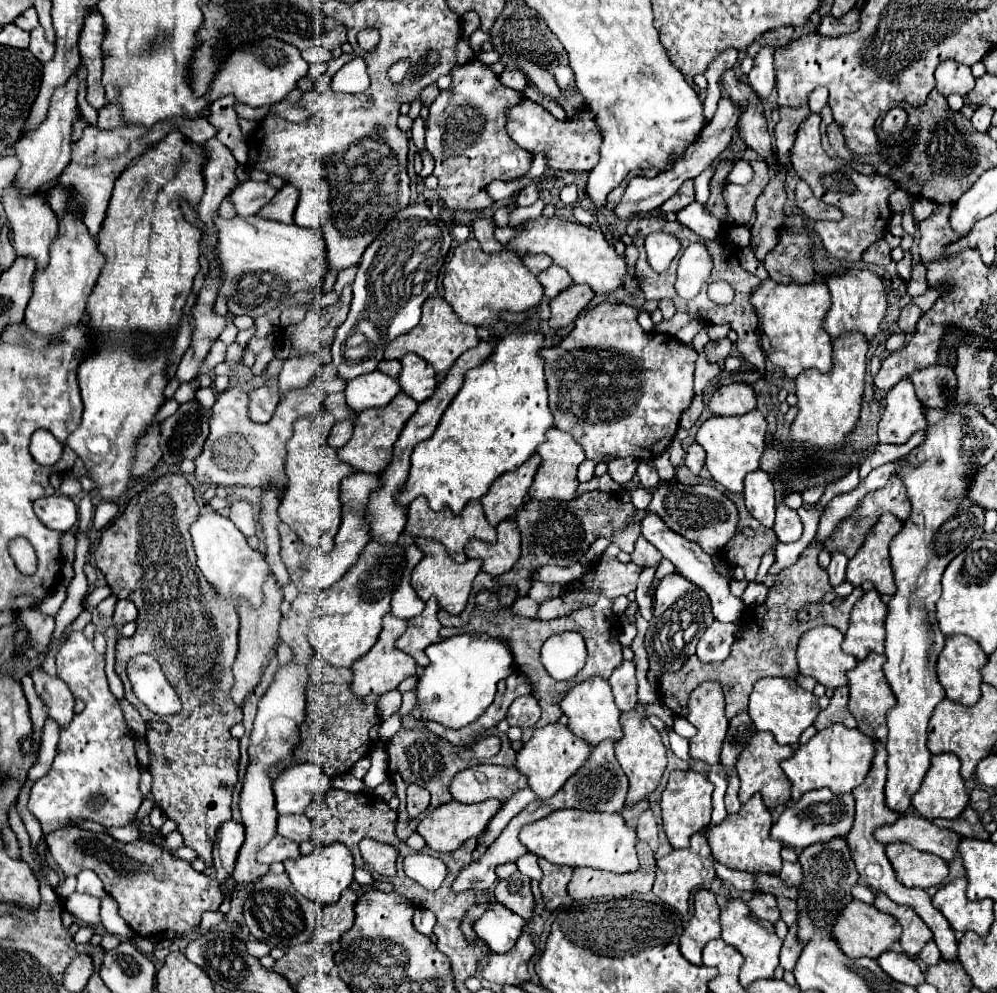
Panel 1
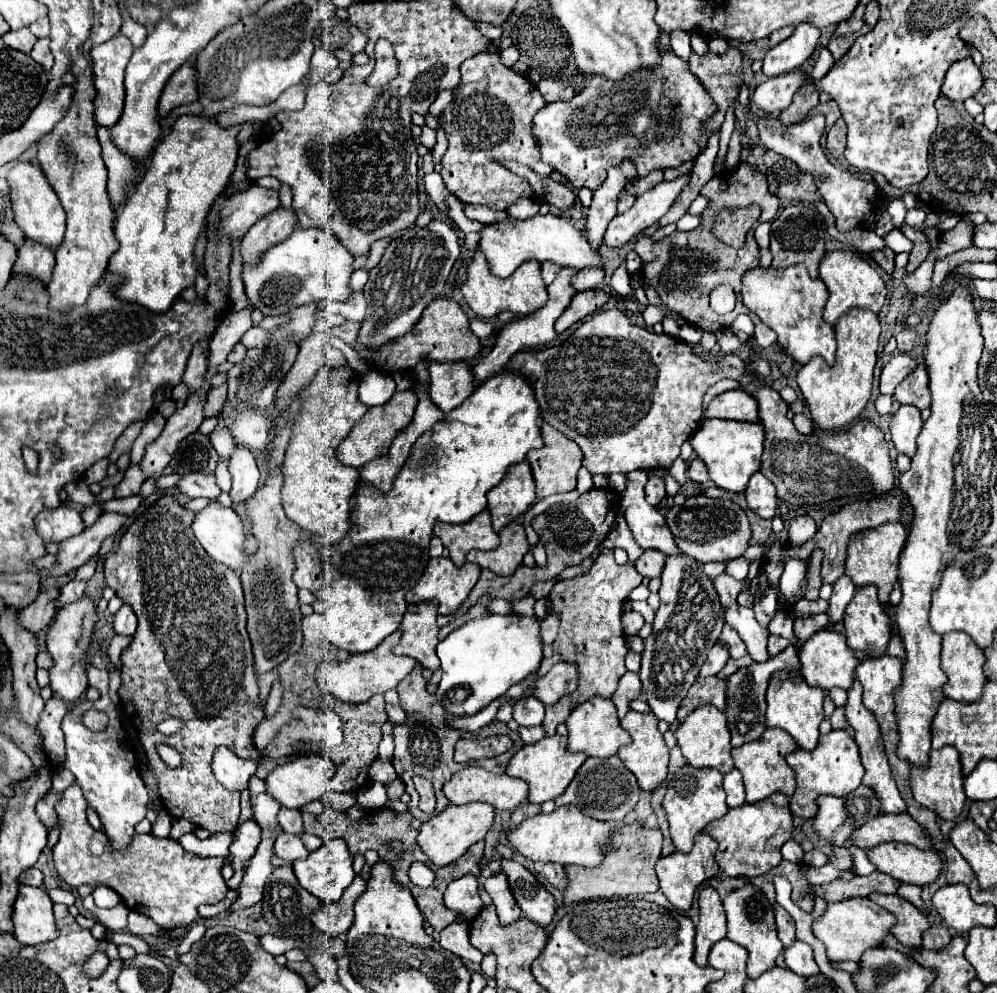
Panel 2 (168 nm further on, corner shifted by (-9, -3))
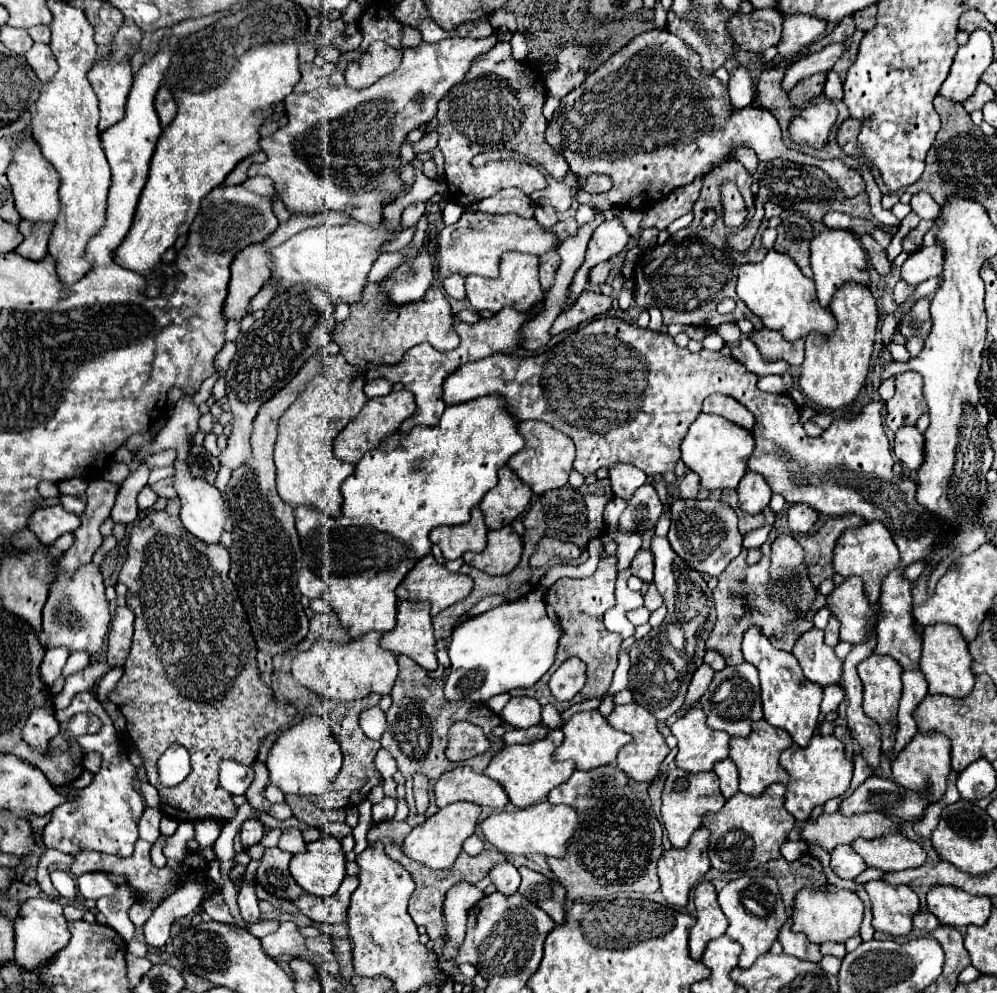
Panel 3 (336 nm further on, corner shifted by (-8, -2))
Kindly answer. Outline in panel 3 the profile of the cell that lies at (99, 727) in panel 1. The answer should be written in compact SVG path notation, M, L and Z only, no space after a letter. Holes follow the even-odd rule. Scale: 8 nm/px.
M89 691L77 693L71 705L57 711L55 717L59 723L67 723L73 717L73 713L83 713L83 711L91 711L103 721L103 727L97 735L81 735L77 739L77 745L83 755L89 755L89 753L101 755L101 769L99 773L95 773L93 781L85 789L77 791L77 803L63 803L51 811L51 821L45 825L41 837L47 847L55 847L69 855L77 853L79 849L89 849L89 851L129 857L139 837L137 823L145 811L145 801L135 785L137 767L129 761L127 751L123 743L119 741L119 735L113 727L111 717L107 715L107 711L103 709L103 705L97 701L93 693Z

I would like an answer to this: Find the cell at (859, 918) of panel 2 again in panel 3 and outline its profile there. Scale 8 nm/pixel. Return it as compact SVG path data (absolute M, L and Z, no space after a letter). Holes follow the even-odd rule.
M825 885L825 887L819 887L819 889L805 887L795 897L793 929L805 933L809 937L809 941L813 941L817 945L845 943L849 937L859 935L863 915L865 915L865 905L853 891L839 889L839 887L833 887L833 885Z

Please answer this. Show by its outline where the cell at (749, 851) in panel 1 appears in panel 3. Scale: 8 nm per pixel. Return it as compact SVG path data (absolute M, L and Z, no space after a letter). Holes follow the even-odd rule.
M771 785L759 797L751 797L751 795L745 795L745 793L735 793L735 797L731 797L719 813L707 813L703 817L703 825L711 831L711 837L709 837L711 865L719 871L725 871L725 873L747 873L747 869L759 867L759 863L779 859L781 857L779 847L783 845L783 841L787 839L789 831L795 825L795 819L791 817L791 813L787 813L783 803L785 803L785 787L783 785Z

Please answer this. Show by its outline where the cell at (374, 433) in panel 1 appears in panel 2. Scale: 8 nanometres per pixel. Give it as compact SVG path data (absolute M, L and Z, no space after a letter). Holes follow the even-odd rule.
M406 390L406 392L396 392L390 398L390 402L386 402L382 406L368 408L368 412L360 418L360 422L340 442L338 452L336 452L338 460L342 464L346 464L346 466L362 468L366 462L370 462L374 458L380 458L380 456L386 456L388 448L390 448L390 442L394 440L394 436L398 434L398 430L402 430L404 426L410 424L412 416L414 416L414 410L416 410L416 404L418 404L416 394L412 394L412 390Z

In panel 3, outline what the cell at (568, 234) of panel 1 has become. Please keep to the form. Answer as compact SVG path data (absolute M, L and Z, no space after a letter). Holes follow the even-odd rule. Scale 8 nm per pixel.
M465 211L461 219L453 225L447 225L437 237L437 261L441 279L451 273L461 275L483 275L483 277L499 277L501 255L507 251L545 255L559 245L559 237L551 231L545 231L535 219L523 219L515 213L509 215L489 215L481 211Z

